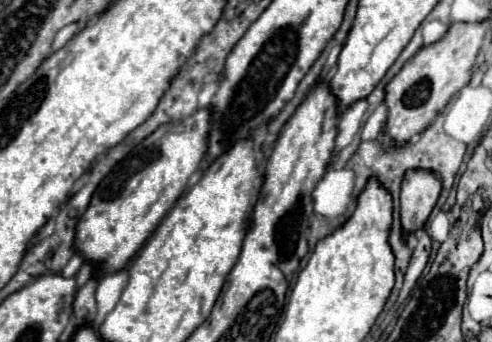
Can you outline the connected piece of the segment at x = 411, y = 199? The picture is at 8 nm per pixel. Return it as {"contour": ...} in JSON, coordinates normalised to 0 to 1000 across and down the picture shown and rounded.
{"contour":[[[833,494],[817,529],[813,640],[821,681],[862,664],[898,558],[898,529],[878,494]]]}

